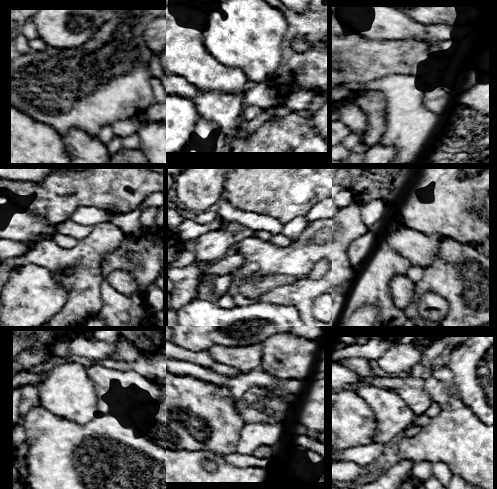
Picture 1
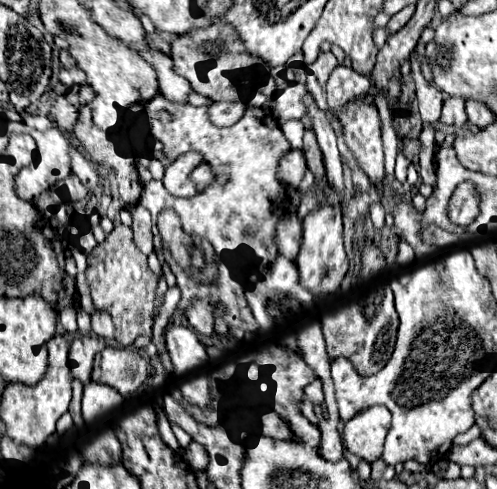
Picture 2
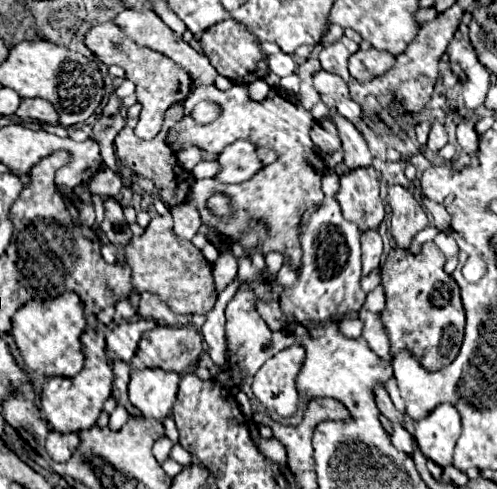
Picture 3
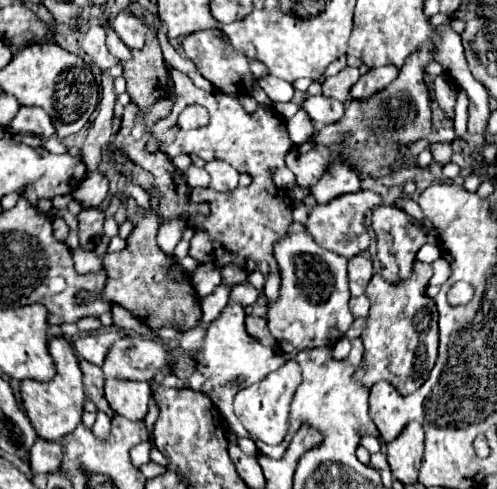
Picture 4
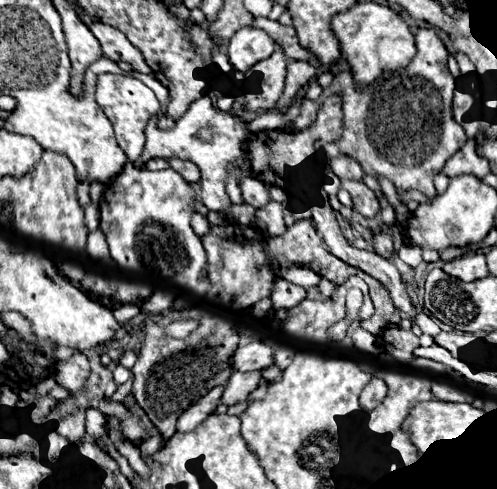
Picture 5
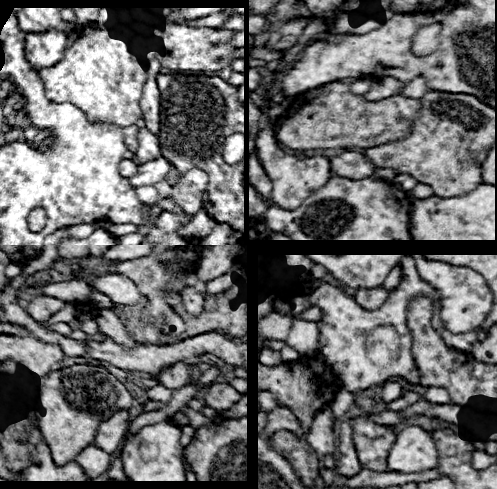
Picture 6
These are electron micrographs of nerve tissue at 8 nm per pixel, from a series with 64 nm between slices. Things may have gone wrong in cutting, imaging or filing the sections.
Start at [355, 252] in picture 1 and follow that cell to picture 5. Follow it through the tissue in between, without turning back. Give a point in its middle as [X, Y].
[286, 295]

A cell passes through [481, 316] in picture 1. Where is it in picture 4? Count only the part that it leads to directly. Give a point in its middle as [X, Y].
[217, 61]

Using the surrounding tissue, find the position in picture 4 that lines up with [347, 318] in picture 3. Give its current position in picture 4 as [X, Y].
[339, 341]

